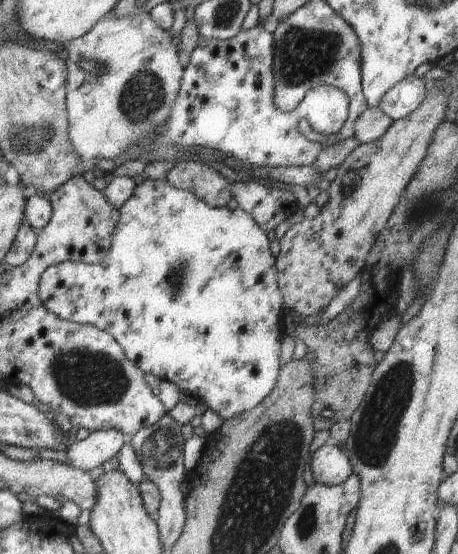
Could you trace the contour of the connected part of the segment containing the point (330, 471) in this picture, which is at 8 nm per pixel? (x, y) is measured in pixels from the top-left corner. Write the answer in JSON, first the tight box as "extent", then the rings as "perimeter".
{"extent":[309,441,351,486],"perimeter":[[[333,441],[326,442],[311,453],[309,468],[314,482],[327,486],[341,484],[351,474],[346,453]]]}

